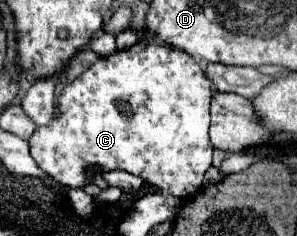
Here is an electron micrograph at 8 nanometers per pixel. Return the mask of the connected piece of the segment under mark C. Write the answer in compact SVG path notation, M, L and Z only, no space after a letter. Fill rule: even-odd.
M139 41L129 49L97 59L83 75L63 89L63 95L59 97L61 115L51 125L37 127L29 139L31 157L45 173L67 187L83 187L89 167L95 167L95 171L121 169L153 183L163 193L185 199L203 187L203 177L211 167L211 97L211 83L191 55L169 45Z

